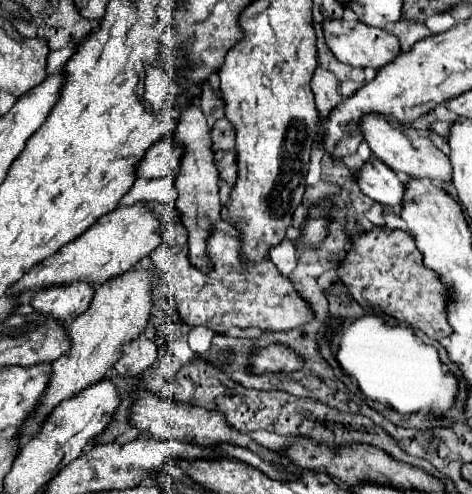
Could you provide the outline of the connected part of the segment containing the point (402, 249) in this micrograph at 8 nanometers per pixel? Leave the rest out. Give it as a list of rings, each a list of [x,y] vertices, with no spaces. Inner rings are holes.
[[[372,228],[370,232],[356,236],[352,242],[354,248],[340,264],[338,278],[362,308],[374,308],[376,312],[384,312],[396,320],[408,322],[412,328],[422,330],[434,340],[452,334],[452,326],[448,324],[446,316],[448,288],[434,270],[424,266],[422,254],[408,232]]]

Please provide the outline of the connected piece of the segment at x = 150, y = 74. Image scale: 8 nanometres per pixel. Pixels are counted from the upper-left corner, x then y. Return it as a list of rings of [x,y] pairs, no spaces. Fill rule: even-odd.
[[[148,68],[146,80],[144,80],[144,98],[150,102],[154,112],[158,112],[164,106],[164,100],[176,92],[176,84],[168,78],[168,74],[162,68]]]

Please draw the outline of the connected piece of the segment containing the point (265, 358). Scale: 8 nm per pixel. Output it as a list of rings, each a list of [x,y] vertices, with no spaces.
[[[270,344],[252,356],[252,366],[256,374],[262,372],[294,372],[302,368],[302,358],[296,356],[294,350],[282,346],[282,344]]]

